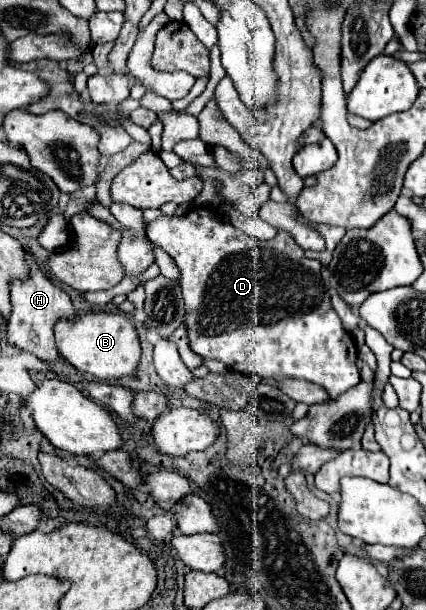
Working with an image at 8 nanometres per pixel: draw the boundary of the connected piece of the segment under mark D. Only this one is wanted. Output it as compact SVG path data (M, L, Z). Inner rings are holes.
M197 207L197 209L189 211L189 213L185 213L183 217L163 215L163 217L155 219L155 221L151 221L147 225L147 235L151 237L153 243L161 243L161 249L173 257L173 261L177 263L177 267L181 271L181 281L179 283L181 283L181 289L183 289L183 299L185 299L185 309L187 309L185 323L187 323L187 329L189 329L191 349L197 355L219 359L219 361L223 361L233 371L251 373L251 375L261 377L261 379L275 379L277 381L277 379L283 379L283 377L299 377L299 379L305 379L305 381L321 385L329 393L331 399L335 399L337 395L341 395L343 391L347 391L349 387L353 387L353 385L357 385L361 381L357 365L355 365L355 359L357 359L355 341L343 329L339 315L331 307L331 297L327 293L327 287L323 287L323 279L321 279L321 263L307 259L303 255L303 249L295 243L295 239L293 239L291 233L279 229L277 235L273 239L269 239L269 241L253 239L245 231L237 229L235 225L231 225L231 221L225 219L221 213L215 215L215 211L209 209L209 207Z

